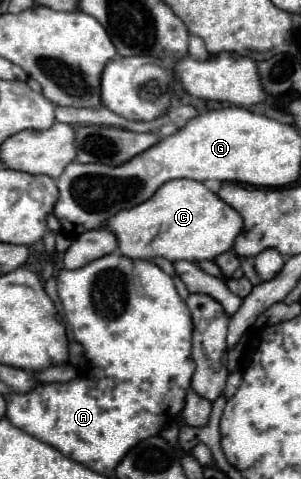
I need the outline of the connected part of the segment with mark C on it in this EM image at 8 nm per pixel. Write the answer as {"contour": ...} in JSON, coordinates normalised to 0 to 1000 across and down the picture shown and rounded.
{"contour":[[[578,374],[545,382],[492,420],[445,436],[405,436],[346,461],[346,478],[385,491],[392,520],[432,541],[545,537],[558,545],[678,545],[757,524],[804,482],[804,453],[684,395],[664,378]]]}

